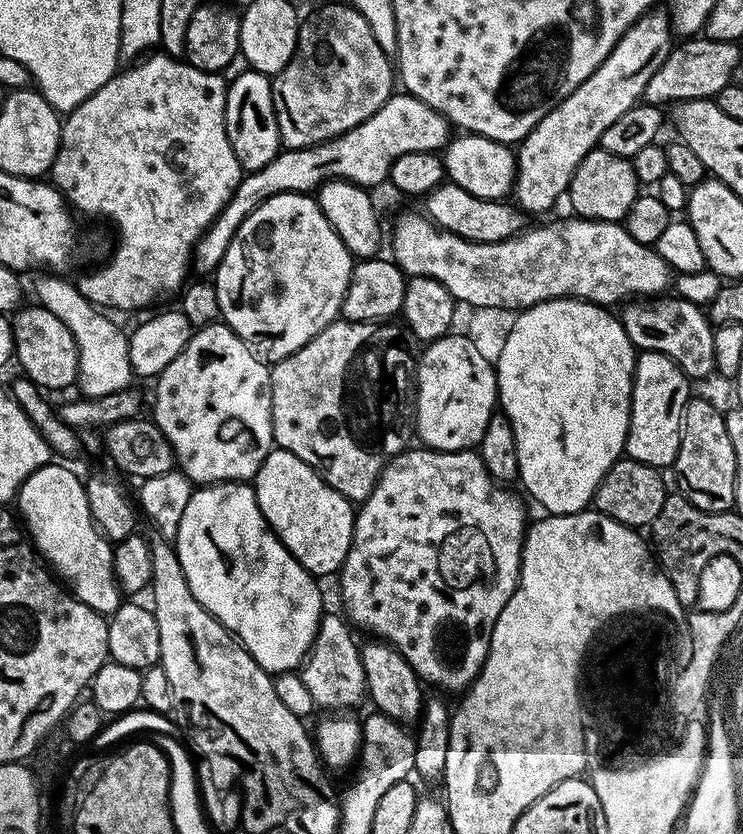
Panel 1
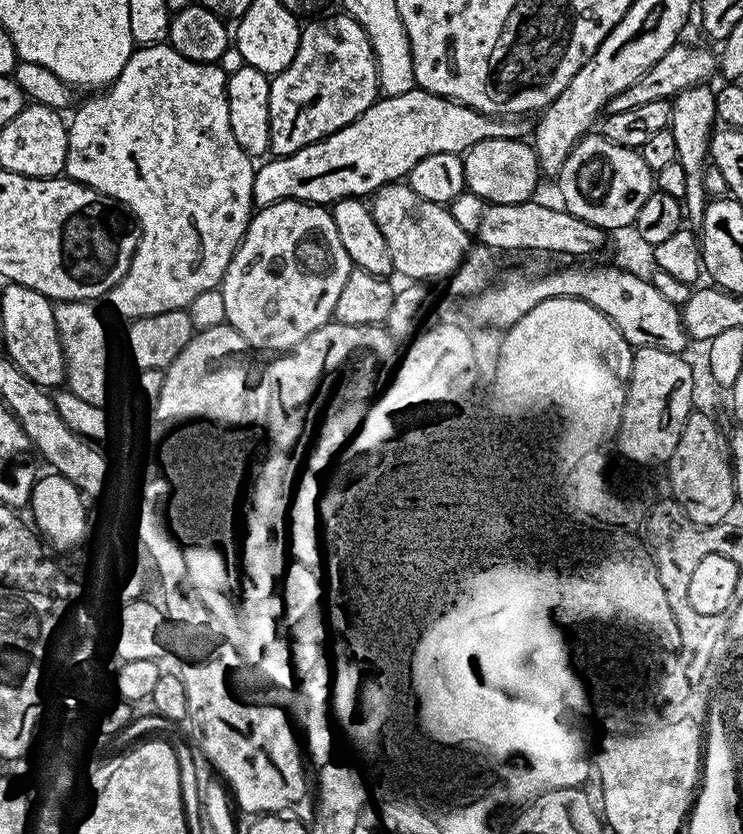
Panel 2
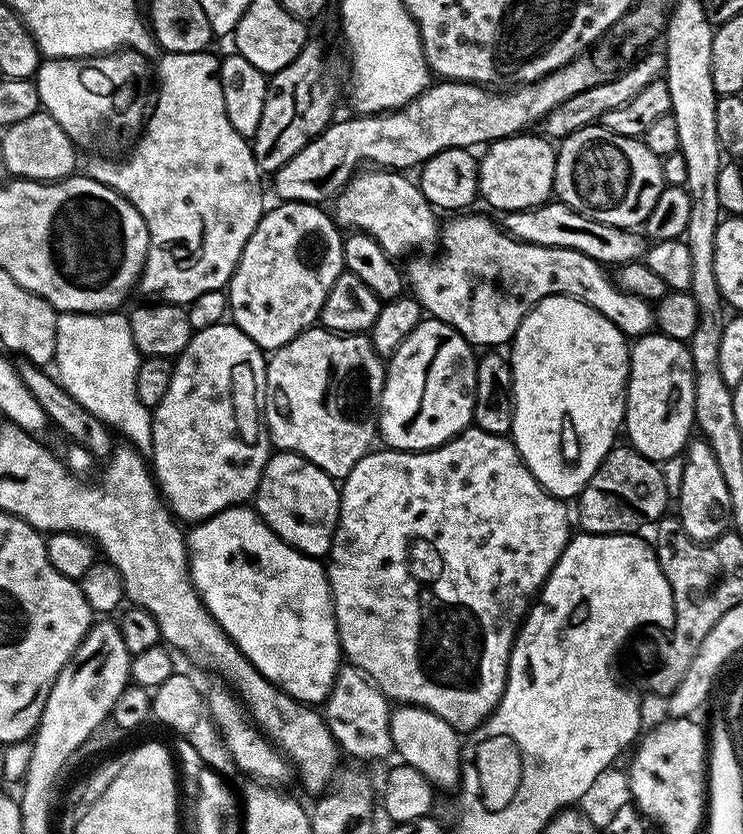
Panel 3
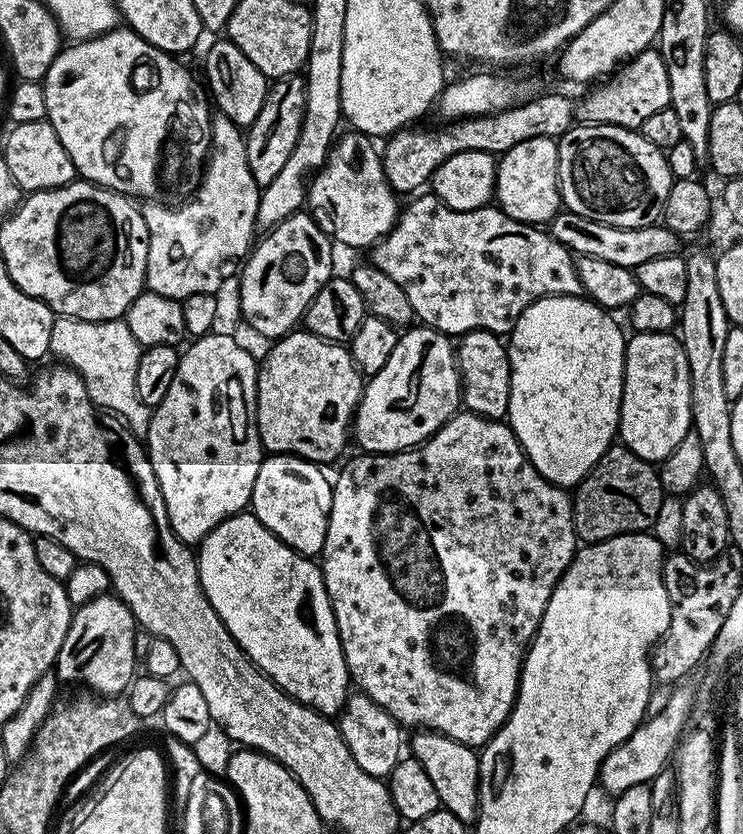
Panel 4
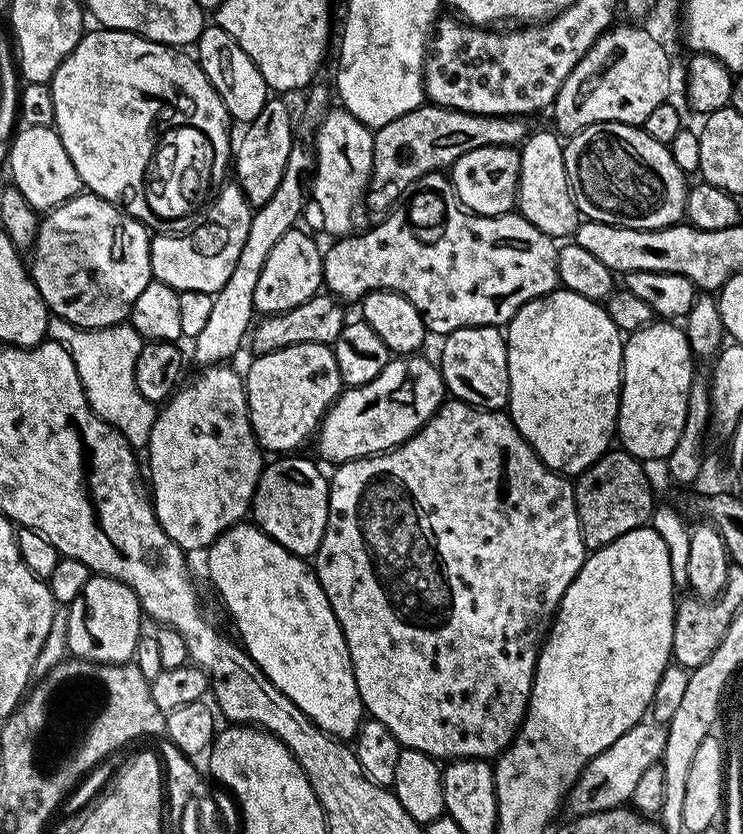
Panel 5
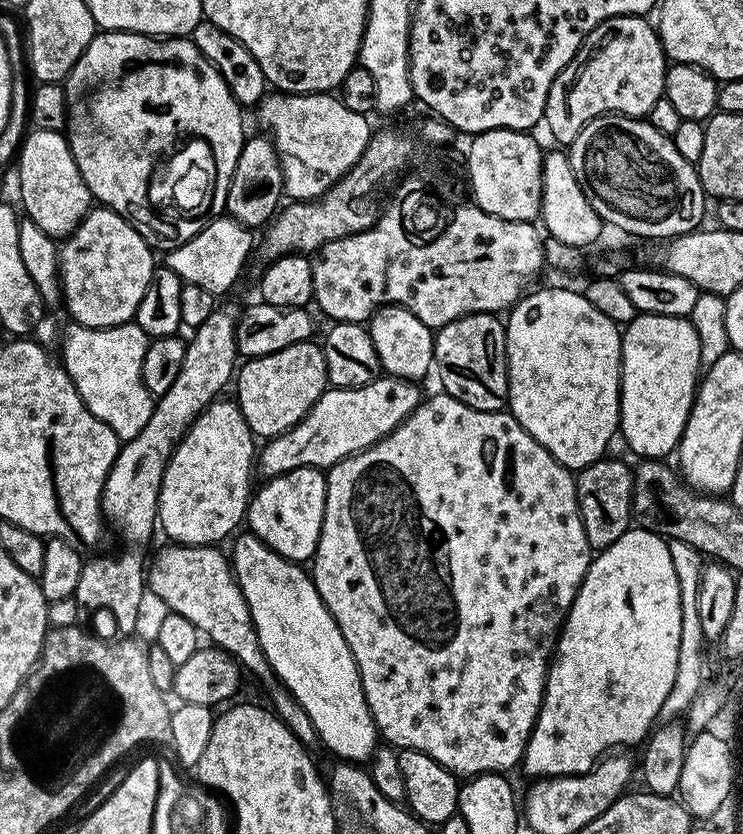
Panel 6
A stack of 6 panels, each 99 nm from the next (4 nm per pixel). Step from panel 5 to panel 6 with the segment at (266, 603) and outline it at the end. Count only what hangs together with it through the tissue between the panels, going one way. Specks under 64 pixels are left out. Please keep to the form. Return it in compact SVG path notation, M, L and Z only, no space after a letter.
M239 536L231 541L232 572L245 596L250 618L257 628L258 641L277 678L309 715L310 722L319 736L319 743L324 748L328 747L336 758L344 762L371 761L372 754L378 747L378 733L372 712L368 709L366 694L362 690L360 671L350 654L350 646L346 646L346 638L342 638L342 630L338 630L330 610L326 610L311 575L305 569L303 572L300 569L303 567L297 561L287 560L256 536Z

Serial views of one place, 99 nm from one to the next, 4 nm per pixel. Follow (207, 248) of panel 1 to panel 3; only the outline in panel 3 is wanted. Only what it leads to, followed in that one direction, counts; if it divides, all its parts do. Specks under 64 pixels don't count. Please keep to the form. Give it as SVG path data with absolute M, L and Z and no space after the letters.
M581 54L571 60L564 68L546 74L533 84L521 84L511 90L493 90L483 84L467 84L461 80L440 80L432 82L424 92L419 93L408 104L388 112L376 115L353 115L353 120L340 120L328 125L319 136L316 136L290 162L286 162L271 177L270 188L280 195L281 201L298 200L305 204L320 204L339 196L348 181L356 175L361 166L379 166L384 170L409 170L429 160L434 154L451 148L475 149L475 144L487 146L507 136L519 136L531 124L539 125L550 110L557 108L574 94L600 83L602 73L596 69L594 61L588 54Z

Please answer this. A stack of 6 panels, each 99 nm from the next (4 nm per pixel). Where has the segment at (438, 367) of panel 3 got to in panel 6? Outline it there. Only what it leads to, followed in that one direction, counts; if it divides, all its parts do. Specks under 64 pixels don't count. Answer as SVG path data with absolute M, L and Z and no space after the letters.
M381 375L379 380L370 382L361 388L334 388L329 387L318 398L316 403L305 416L300 419L293 428L286 430L280 436L271 437L268 444L259 449L258 472L264 478L280 476L290 470L299 468L319 468L327 470L338 461L346 459L364 449L374 446L382 438L391 434L397 426L407 418L409 414L422 402L422 395L415 383L410 380L399 380L397 376Z

